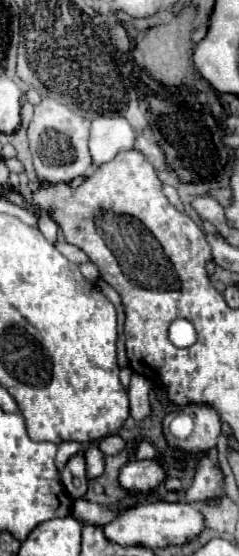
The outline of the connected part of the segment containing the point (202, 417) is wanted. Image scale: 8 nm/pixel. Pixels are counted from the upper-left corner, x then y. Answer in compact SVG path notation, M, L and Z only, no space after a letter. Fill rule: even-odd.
M187 404L183 410L193 416L195 430L185 440L173 438L169 434L169 422L171 422L173 414L167 414L163 418L163 436L165 436L167 444L173 450L183 450L187 454L201 454L201 452L213 450L217 444L217 436L221 432L221 420L219 420L217 410L209 404Z

